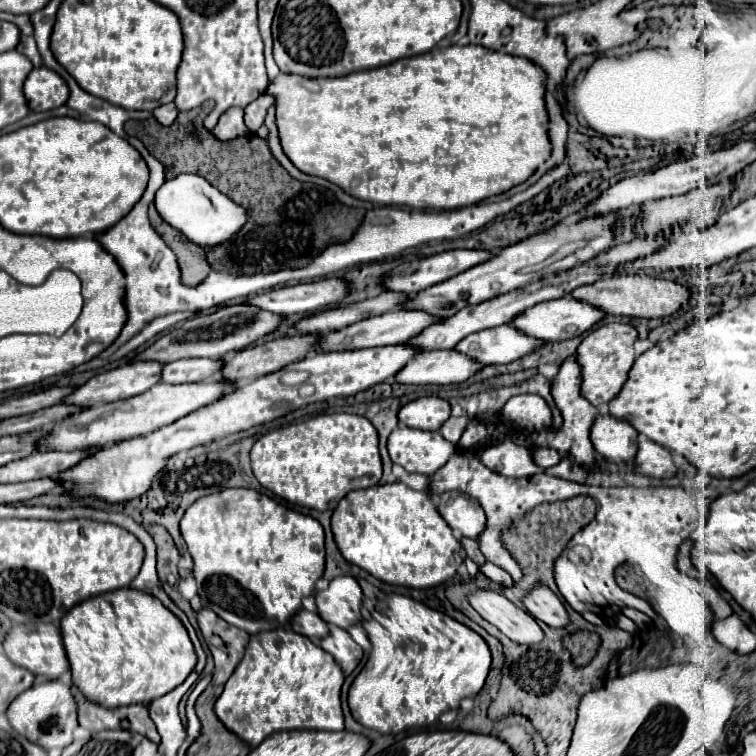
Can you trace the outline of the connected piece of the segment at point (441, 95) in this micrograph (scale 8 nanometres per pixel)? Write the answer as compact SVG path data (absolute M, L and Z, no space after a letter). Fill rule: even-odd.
M448 46L448 48L434 48L428 54L416 56L416 58L404 58L380 68L372 70L360 70L338 78L316 78L308 80L304 76L276 76L268 84L268 94L276 96L276 124L280 130L282 148L288 154L288 158L306 174L322 176L338 186L342 186L346 192L360 200L368 200L382 206L408 206L416 210L434 208L434 210L454 210L472 206L484 198L498 196L522 182L526 182L544 160L550 156L550 138L548 138L548 110L544 104L546 94L546 74L538 64L534 64L528 58L512 56L512 54L500 54L490 48L482 46Z

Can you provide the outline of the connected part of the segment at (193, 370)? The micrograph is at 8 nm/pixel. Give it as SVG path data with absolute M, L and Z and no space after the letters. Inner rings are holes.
M184 358L164 366L162 382L168 384L184 384L184 382L200 382L224 368L222 358Z

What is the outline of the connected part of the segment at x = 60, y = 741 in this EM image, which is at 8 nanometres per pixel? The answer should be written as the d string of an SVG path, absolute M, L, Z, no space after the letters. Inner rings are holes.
M62 680L36 682L32 688L22 692L8 708L8 720L14 730L22 736L40 744L42 748L66 748L72 744L72 734L78 728L78 704L70 692L70 684Z

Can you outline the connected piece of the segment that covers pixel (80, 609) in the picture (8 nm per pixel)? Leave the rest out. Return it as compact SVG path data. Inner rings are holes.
M118 588L88 598L60 622L68 648L72 682L88 700L106 706L148 704L180 686L196 666L196 652L184 624L156 596Z

